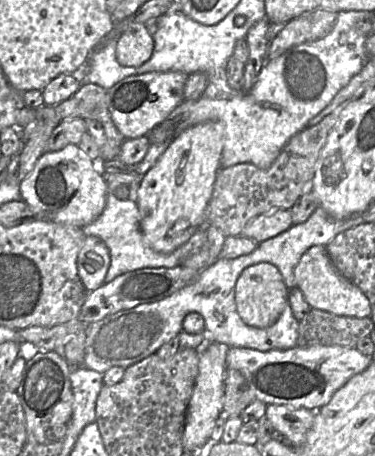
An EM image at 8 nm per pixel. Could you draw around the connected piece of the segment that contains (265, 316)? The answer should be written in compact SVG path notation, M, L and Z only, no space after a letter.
M267 262L244 269L235 285L235 302L237 312L245 324L257 328L274 324L288 302L288 288L279 269Z

